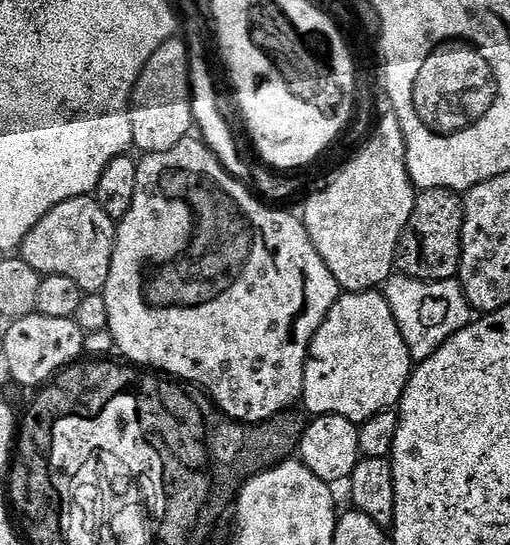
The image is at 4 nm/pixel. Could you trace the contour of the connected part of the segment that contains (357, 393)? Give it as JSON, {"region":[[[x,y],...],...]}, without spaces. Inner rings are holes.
{"region":[[[377,289],[346,292],[332,304],[320,328],[314,333],[313,340],[310,341],[304,368],[305,393],[300,402],[301,405],[306,405],[305,413],[307,415],[310,413],[310,416],[319,413],[318,406],[314,402],[334,402],[333,414],[351,420],[357,419],[357,406],[362,410],[370,406],[370,414],[378,416],[386,412],[389,406],[391,409],[401,402],[402,394],[410,382],[411,373],[410,349],[406,346],[404,336],[396,324],[396,318],[392,316],[392,308],[388,304],[385,293]]]}

